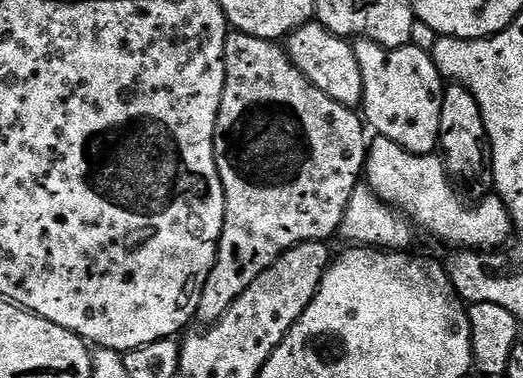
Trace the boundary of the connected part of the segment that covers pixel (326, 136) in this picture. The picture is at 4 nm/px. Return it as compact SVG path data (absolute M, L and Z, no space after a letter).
M236 30L230 31L225 40L225 85L223 86L223 98L219 106L219 118L215 126L215 138L213 139L213 149L215 150L215 166L219 170L219 178L223 182L223 194L225 195L225 221L223 222L223 234L217 247L217 261L207 278L207 282L201 291L197 315L195 317L198 325L208 326L216 324L223 314L267 270L271 265L284 254L288 248L294 248L297 244L306 244L312 240L322 242L328 241L328 236L336 237L338 235L343 214L347 210L347 202L351 202L351 194L358 186L365 170L365 153L367 151L367 133L366 125L362 117L356 111L339 102L335 102L319 86L312 84L309 79L291 62L288 51L280 43L263 38L255 38L251 34L243 34Z

